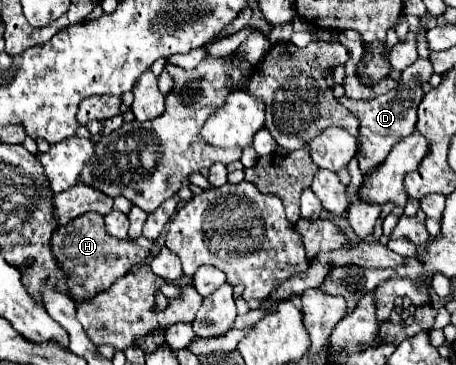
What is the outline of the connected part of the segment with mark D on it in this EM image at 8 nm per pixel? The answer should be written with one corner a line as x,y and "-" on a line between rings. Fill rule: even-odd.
417,57
417,61
413,65
403,69
399,85
395,87
395,91
391,89
385,95
379,95
375,99
365,99
365,101
353,101
349,97
339,97
339,103
343,103
347,109
351,109
361,119
361,131
359,133
365,137
361,153
357,155
361,173
367,173
369,169
379,165
387,157
391,147
413,131
413,127
417,123
417,107
425,95
423,83
427,83
431,75
433,75
431,59

